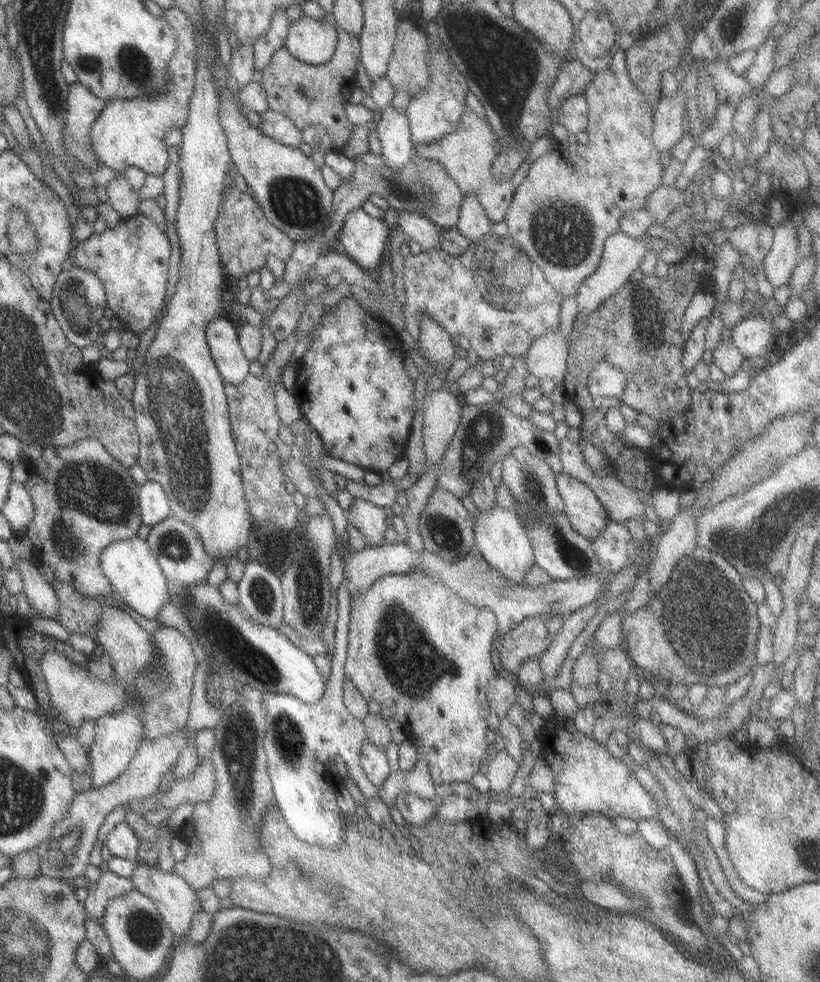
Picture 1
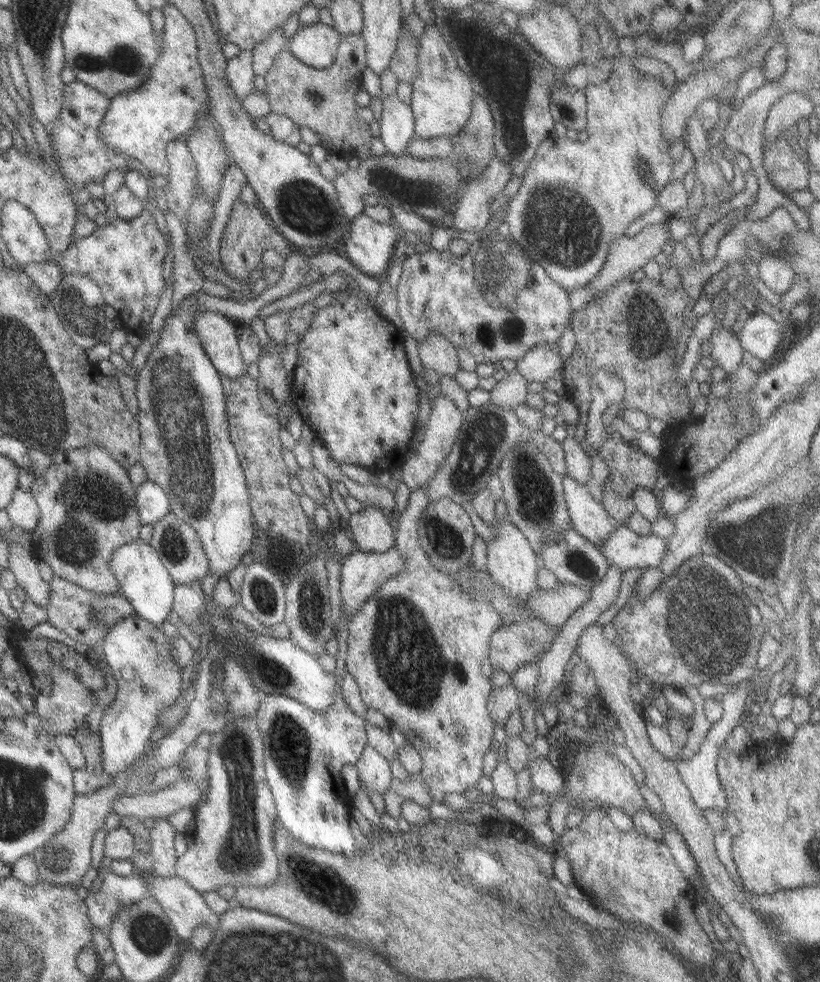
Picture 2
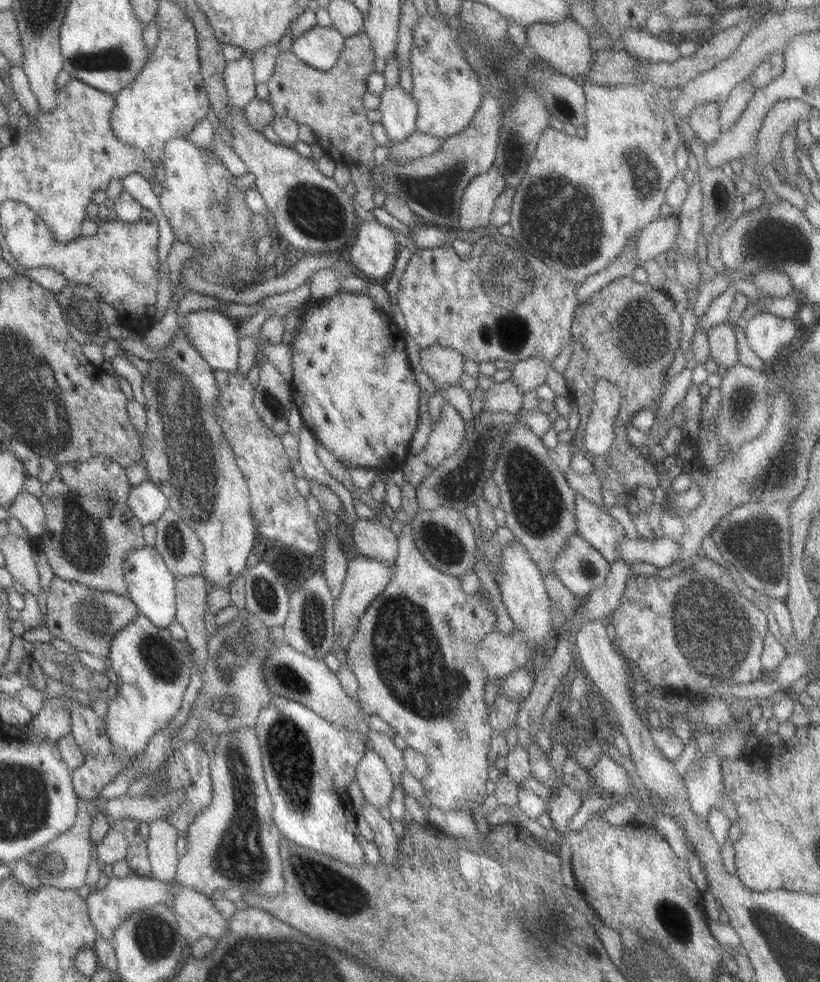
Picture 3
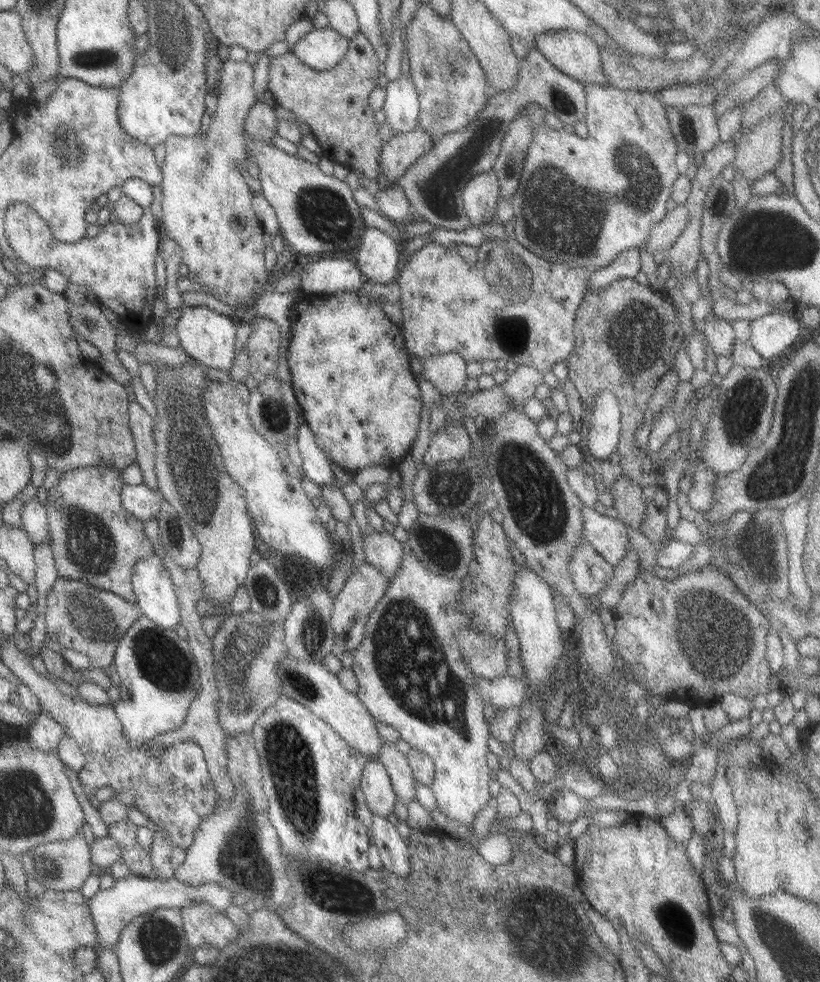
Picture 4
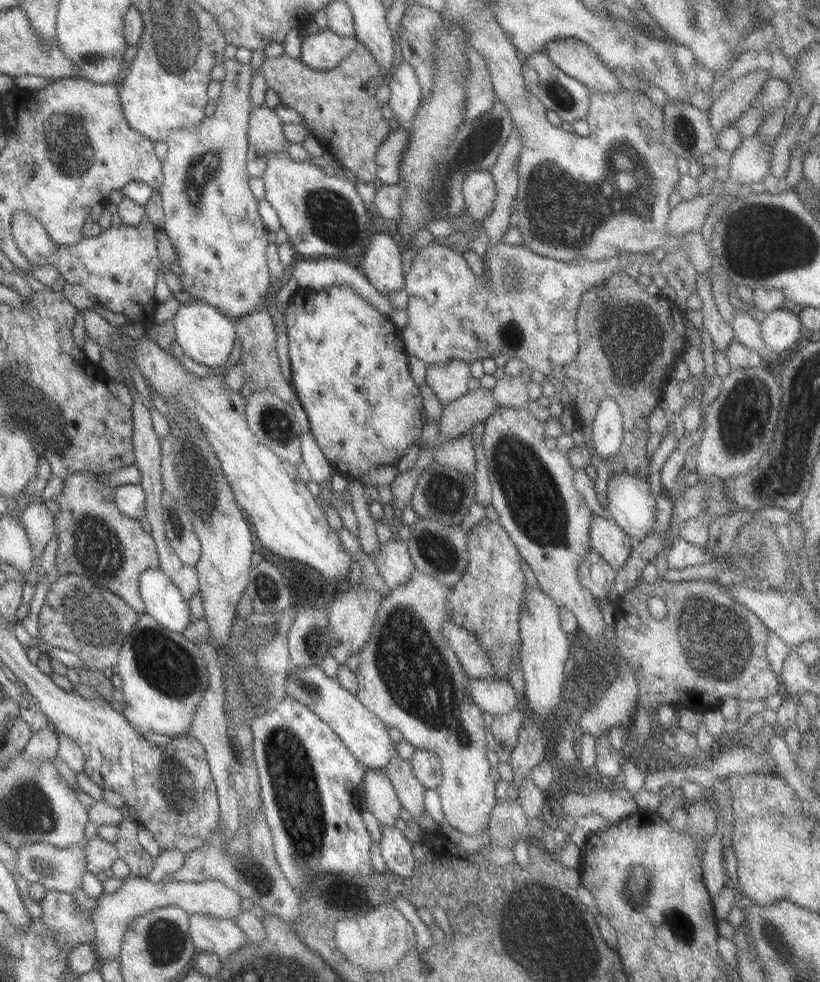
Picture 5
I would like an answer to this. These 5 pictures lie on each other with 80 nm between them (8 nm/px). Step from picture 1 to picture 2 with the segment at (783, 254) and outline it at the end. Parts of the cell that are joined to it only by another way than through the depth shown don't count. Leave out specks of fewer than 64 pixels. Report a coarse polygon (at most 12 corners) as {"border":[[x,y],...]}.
{"border":[[783,255],[761,257],[757,278],[773,294],[791,286]]}

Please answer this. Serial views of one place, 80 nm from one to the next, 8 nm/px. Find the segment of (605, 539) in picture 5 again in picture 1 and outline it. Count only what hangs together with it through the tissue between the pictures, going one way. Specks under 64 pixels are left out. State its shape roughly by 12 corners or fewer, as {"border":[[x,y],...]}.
{"border":[[563,472],[555,482],[569,526],[588,541],[609,518],[592,490]]}

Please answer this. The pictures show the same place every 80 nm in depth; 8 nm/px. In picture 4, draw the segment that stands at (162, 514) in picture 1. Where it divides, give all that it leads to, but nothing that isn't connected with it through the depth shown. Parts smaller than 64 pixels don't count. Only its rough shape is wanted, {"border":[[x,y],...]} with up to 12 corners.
{"border":[[143,483],[124,484],[120,503],[143,522],[158,515],[163,498]]}

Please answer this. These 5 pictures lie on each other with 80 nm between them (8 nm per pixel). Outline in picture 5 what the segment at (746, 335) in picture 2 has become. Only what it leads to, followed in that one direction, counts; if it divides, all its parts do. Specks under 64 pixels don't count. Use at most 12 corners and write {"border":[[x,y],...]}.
{"border":[[783,308],[757,320],[771,352],[787,350],[801,336],[799,317]]}

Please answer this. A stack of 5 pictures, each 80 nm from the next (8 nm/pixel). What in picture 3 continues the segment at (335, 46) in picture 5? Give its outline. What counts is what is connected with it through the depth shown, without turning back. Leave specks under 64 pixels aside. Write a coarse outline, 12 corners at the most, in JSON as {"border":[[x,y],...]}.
{"border":[[316,25],[294,38],[290,51],[307,66],[335,64],[344,36]]}

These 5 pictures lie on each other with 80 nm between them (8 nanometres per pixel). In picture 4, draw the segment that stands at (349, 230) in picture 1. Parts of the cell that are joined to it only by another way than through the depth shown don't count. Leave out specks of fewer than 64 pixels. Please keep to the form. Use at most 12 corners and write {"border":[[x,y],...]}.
{"border":[[365,228],[355,265],[367,282],[391,284],[400,273],[401,247]]}

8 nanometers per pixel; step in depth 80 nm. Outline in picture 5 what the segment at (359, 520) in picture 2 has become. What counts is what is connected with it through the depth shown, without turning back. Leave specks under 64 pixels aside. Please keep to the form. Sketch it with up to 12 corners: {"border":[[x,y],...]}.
{"border":[[403,541],[380,542],[369,554],[387,588],[414,571]]}

